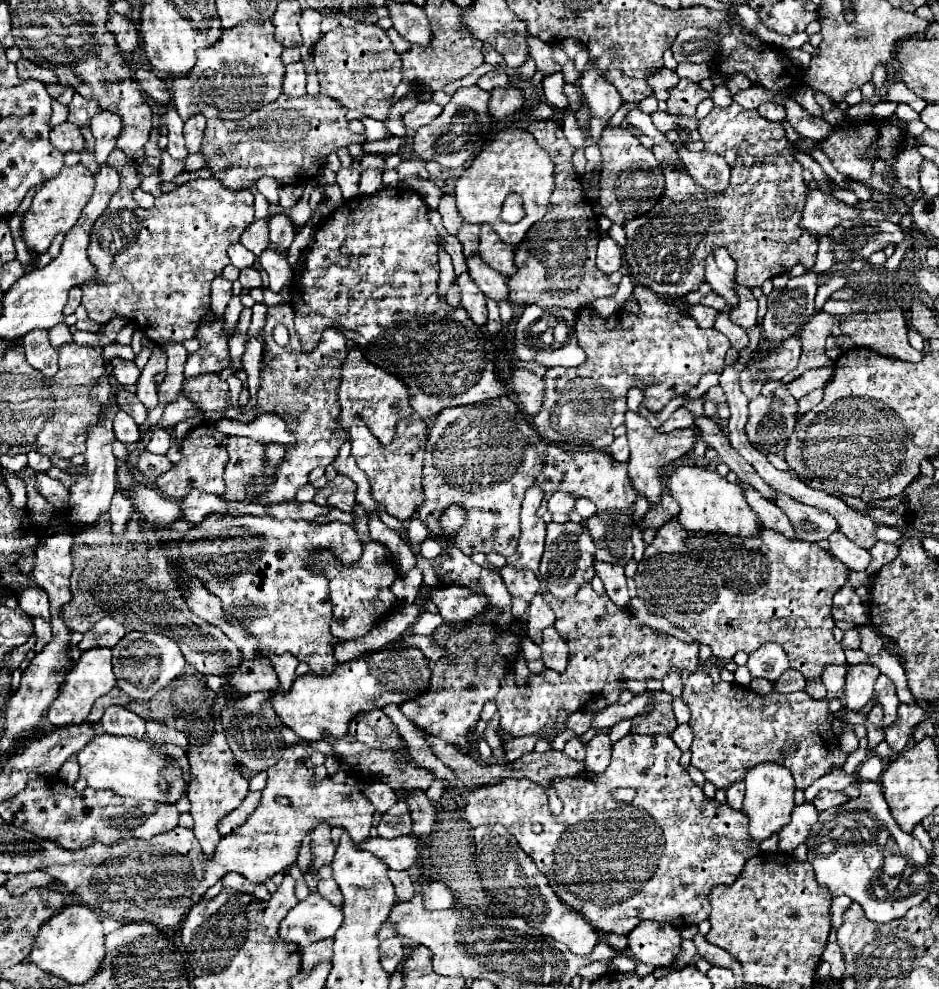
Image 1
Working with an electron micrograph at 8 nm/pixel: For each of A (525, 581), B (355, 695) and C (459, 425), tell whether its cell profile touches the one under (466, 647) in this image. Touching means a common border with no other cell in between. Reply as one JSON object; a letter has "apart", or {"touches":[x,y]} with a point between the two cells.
{"A":{"touches":[505,584]},"B":{"touches":[425,689]},"C":{"touches":[459,548]}}

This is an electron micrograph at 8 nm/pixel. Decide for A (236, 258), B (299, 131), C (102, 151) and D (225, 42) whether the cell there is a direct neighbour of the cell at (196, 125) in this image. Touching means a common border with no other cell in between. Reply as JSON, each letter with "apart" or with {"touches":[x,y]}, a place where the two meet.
{"A":"apart","B":{"touches":[201,136]},"C":"apart","D":{"touches":[196,114]}}

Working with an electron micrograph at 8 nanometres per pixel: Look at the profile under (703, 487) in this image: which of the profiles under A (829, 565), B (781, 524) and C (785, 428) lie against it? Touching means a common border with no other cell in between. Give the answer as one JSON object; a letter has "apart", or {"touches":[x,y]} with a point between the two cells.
{"A":{"touches":[714,531]},"B":{"touches":[748,503]},"C":"apart"}

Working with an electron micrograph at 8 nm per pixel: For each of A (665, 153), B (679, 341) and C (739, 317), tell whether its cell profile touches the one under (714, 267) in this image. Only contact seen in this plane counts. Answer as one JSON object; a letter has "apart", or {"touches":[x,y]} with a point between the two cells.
{"A":{"touches":[731,258]},"B":"apart","C":{"touches":[735,294]}}

